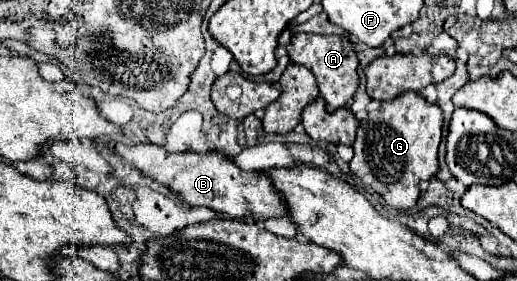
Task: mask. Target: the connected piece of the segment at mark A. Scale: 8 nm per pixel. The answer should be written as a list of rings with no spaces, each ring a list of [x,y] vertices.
[[[294,34],[290,44],[286,46],[292,62],[306,66],[312,70],[318,82],[320,96],[326,100],[326,110],[334,112],[352,100],[358,88],[358,56],[354,52],[352,42],[346,36],[322,36],[322,34]]]

